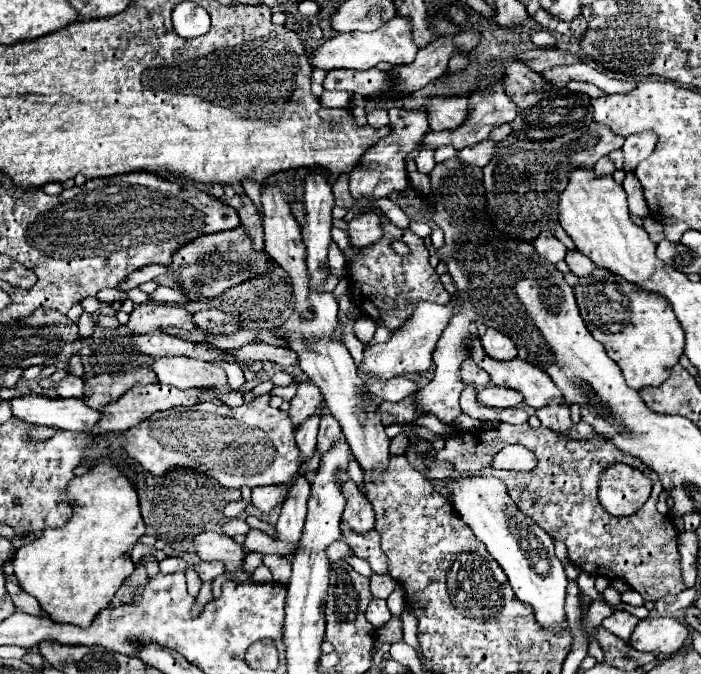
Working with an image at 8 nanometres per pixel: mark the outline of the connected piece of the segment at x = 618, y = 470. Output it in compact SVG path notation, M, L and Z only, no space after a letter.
M612 464L602 470L598 484L600 504L612 516L632 516L648 500L652 482L634 466Z

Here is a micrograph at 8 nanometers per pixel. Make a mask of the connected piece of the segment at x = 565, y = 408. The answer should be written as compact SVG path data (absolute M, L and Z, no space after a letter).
M562 400L562 402L550 402L546 404L546 408L540 408L536 412L536 416L540 418L542 426L554 430L554 432L564 432L566 436L566 428L570 428L570 406Z

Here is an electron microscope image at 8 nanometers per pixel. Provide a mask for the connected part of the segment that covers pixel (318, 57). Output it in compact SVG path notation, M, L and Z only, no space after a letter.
M394 16L386 24L382 24L374 32L348 32L348 34L336 34L334 38L326 40L322 46L318 46L310 56L308 62L312 68L320 70L336 70L336 68L352 68L352 70L368 70L374 68L378 62L390 62L390 64L410 64L418 52L418 46L412 40L412 28L410 22L402 16Z

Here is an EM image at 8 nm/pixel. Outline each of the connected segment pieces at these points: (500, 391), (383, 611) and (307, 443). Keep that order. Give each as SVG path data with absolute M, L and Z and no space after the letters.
M488 386L488 388L482 388L478 392L478 402L484 406L492 406L492 408L516 408L516 406L524 404L524 398L516 390Z
M372 600L372 604L366 608L366 620L378 630L382 628L388 620L392 618L388 606L386 606L386 600Z
M312 416L302 424L302 428L296 430L296 446L300 450L300 462L306 462L316 452L316 434L318 434L318 422L320 416Z

